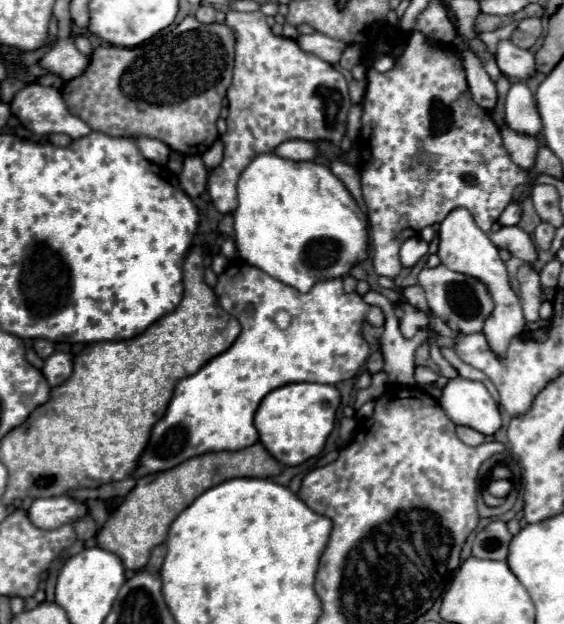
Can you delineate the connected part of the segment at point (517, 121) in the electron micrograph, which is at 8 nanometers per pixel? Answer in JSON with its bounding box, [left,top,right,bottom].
[506,83,542,137]

